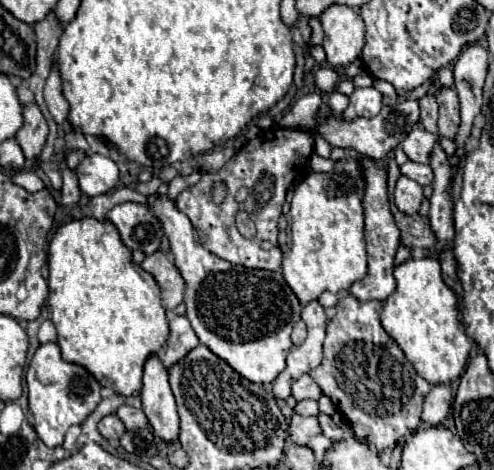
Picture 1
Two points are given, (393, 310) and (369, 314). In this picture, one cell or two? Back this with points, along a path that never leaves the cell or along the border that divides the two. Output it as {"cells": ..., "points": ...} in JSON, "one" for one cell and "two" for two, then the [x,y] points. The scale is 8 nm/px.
{"cells":"two","points":[[383,301],[383,309],[379,316],[381,326],[389,335],[389,338],[392,338],[403,351],[404,359],[410,362]]}

